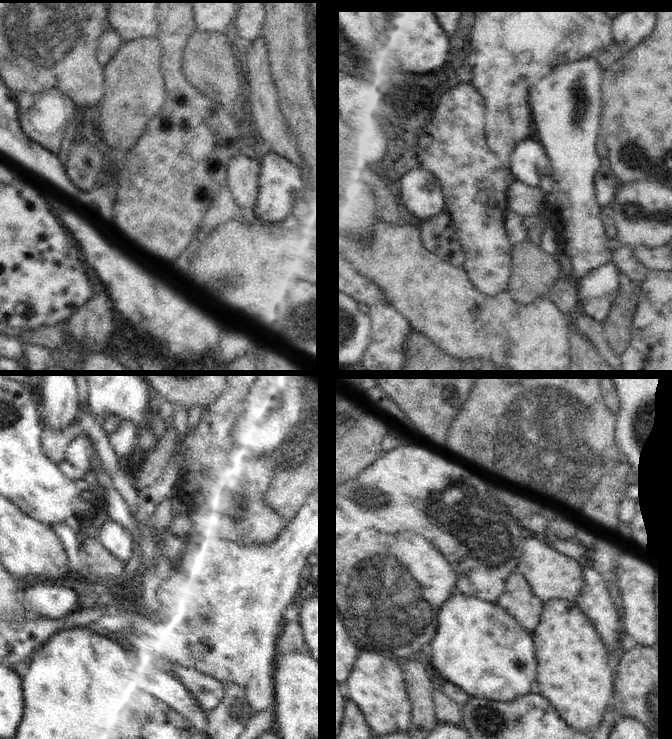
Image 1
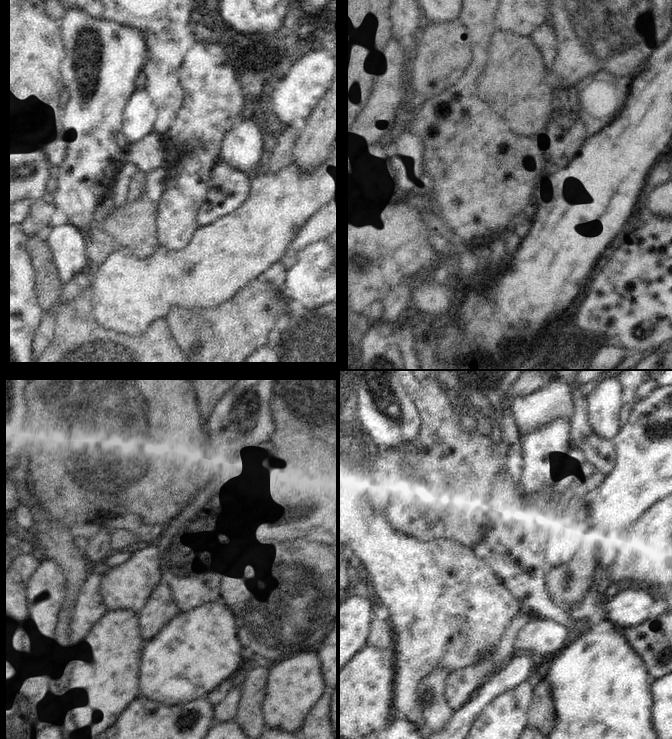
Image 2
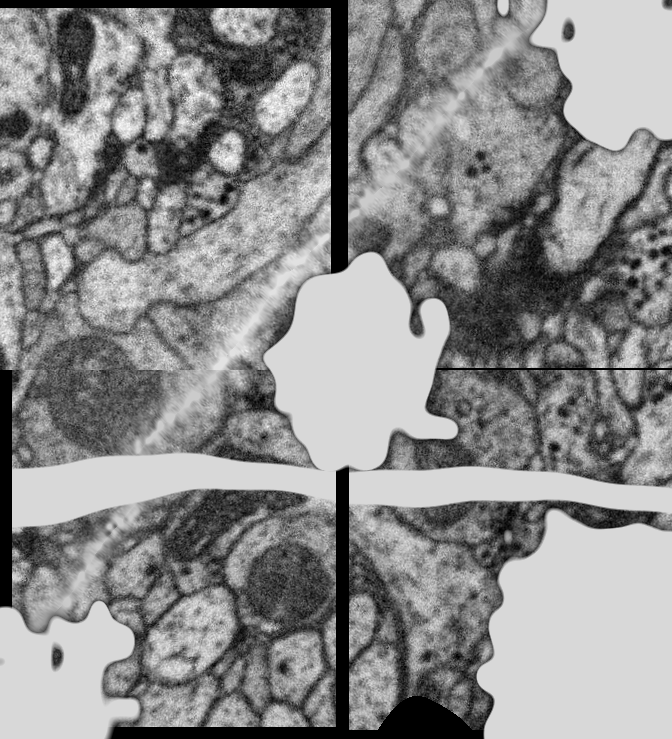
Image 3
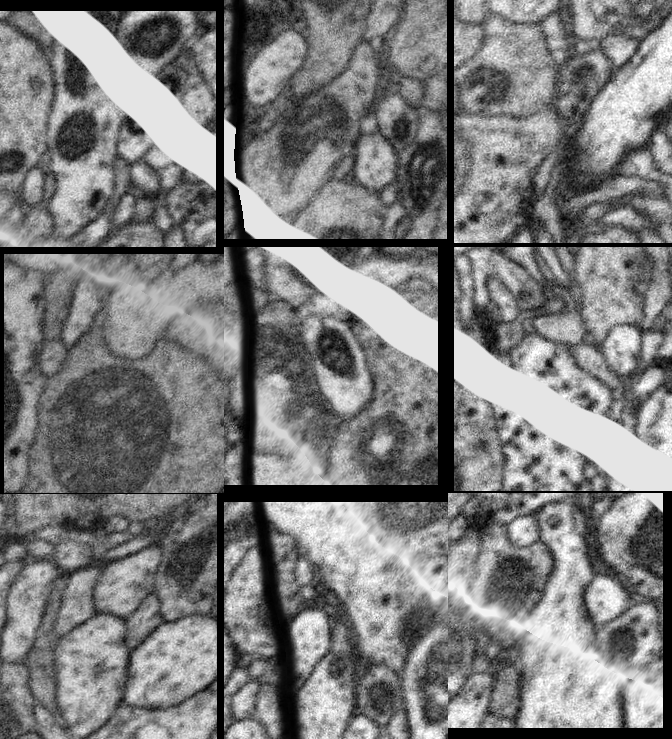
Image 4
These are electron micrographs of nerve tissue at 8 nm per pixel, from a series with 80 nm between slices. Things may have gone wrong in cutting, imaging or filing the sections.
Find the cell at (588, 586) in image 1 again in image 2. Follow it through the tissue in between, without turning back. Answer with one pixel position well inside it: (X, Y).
(90, 608)

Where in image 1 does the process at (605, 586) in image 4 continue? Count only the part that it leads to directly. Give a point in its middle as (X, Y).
(54, 602)

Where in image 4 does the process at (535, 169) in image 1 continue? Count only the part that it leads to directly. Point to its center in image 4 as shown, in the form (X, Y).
(136, 138)

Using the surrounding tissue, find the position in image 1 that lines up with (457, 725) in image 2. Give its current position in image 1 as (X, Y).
(208, 730)

